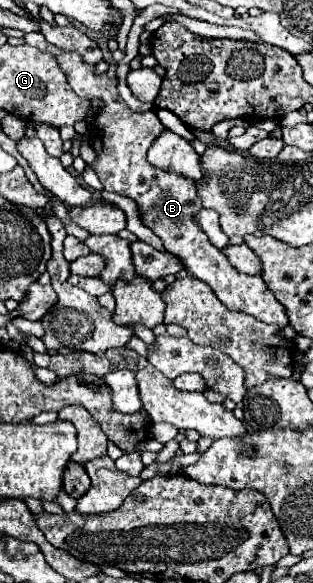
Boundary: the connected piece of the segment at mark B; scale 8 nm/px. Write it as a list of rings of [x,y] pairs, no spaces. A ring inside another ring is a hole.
[[[28,33],[24,41],[40,51],[52,53],[58,59],[62,71],[68,75],[70,87],[78,97],[84,97],[88,101],[98,99],[102,103],[94,121],[88,127],[88,143],[96,151],[96,163],[92,163],[90,167],[96,171],[104,189],[134,199],[140,209],[140,221],[162,239],[166,251],[178,255],[184,261],[184,265],[196,279],[212,287],[212,291],[224,303],[226,309],[252,315],[262,323],[286,327],[288,317],[284,315],[284,307],[276,303],[276,297],[264,287],[262,279],[258,279],[258,275],[252,277],[252,275],[238,273],[228,263],[228,259],[224,259],[222,251],[216,249],[206,237],[206,233],[200,229],[198,221],[194,219],[194,213],[202,209],[200,197],[196,195],[196,183],[184,175],[162,171],[148,163],[146,153],[154,143],[154,139],[164,131],[164,125],[160,123],[156,113],[130,111],[124,99],[118,95],[116,89],[118,79],[108,77],[106,73],[96,75],[94,65],[86,63],[76,51],[62,51],[56,45],[50,45],[40,33]]]

